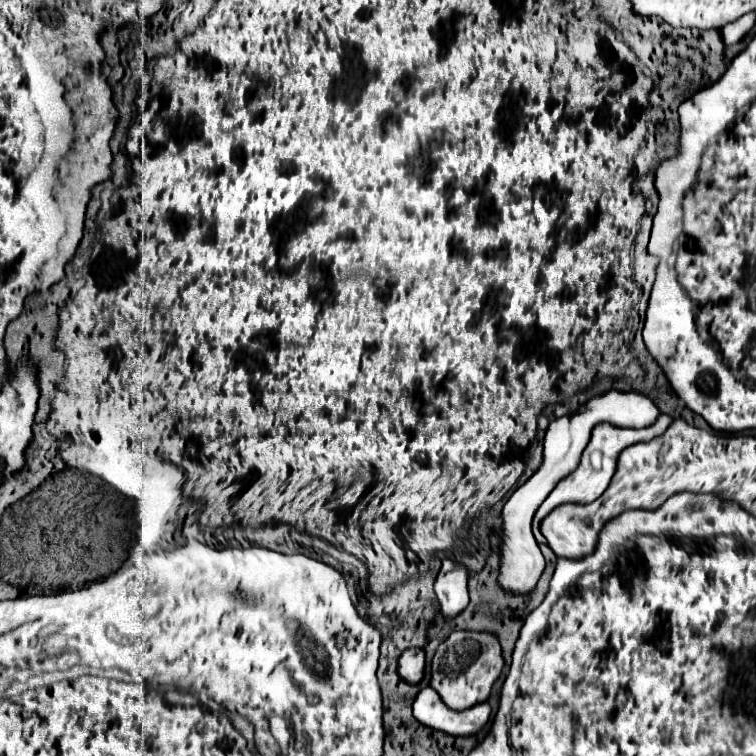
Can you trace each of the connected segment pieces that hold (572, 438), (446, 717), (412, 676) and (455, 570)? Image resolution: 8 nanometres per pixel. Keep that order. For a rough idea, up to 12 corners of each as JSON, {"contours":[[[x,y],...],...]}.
{"contours":[[[609,390],[553,420],[541,468],[503,508],[499,584],[531,592],[545,558],[533,514],[599,422],[645,428],[651,398]],[[427,686],[413,702],[421,724],[451,736],[473,736],[489,722],[491,706],[449,712]],[[423,650],[399,656],[399,676],[409,684],[423,678]],[[443,560],[433,584],[443,618],[469,602],[465,566]]]}

